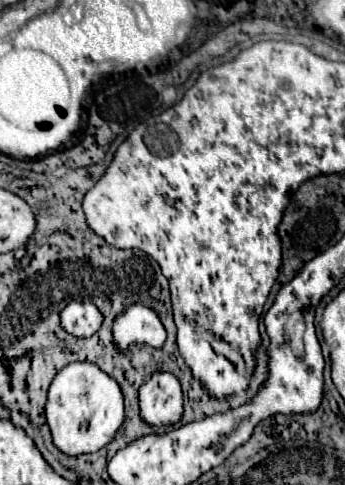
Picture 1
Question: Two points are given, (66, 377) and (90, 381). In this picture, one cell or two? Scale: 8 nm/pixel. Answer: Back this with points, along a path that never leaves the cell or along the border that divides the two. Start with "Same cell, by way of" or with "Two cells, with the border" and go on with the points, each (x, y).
Same cell, by way of (81, 368)

